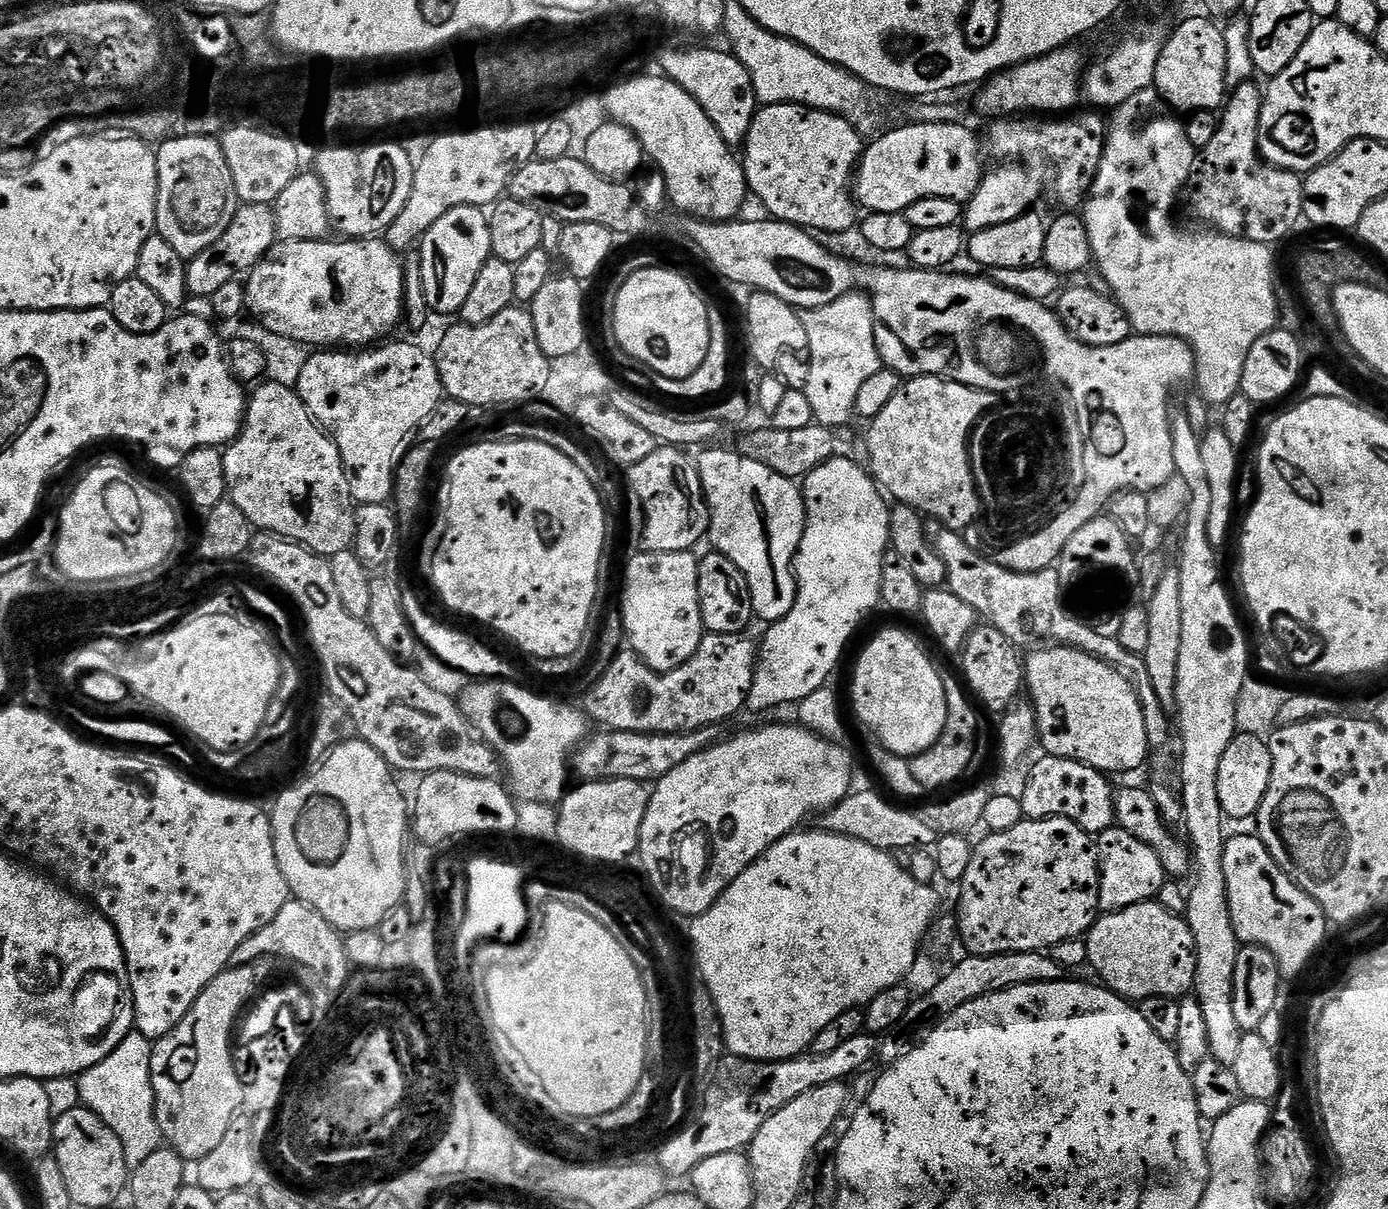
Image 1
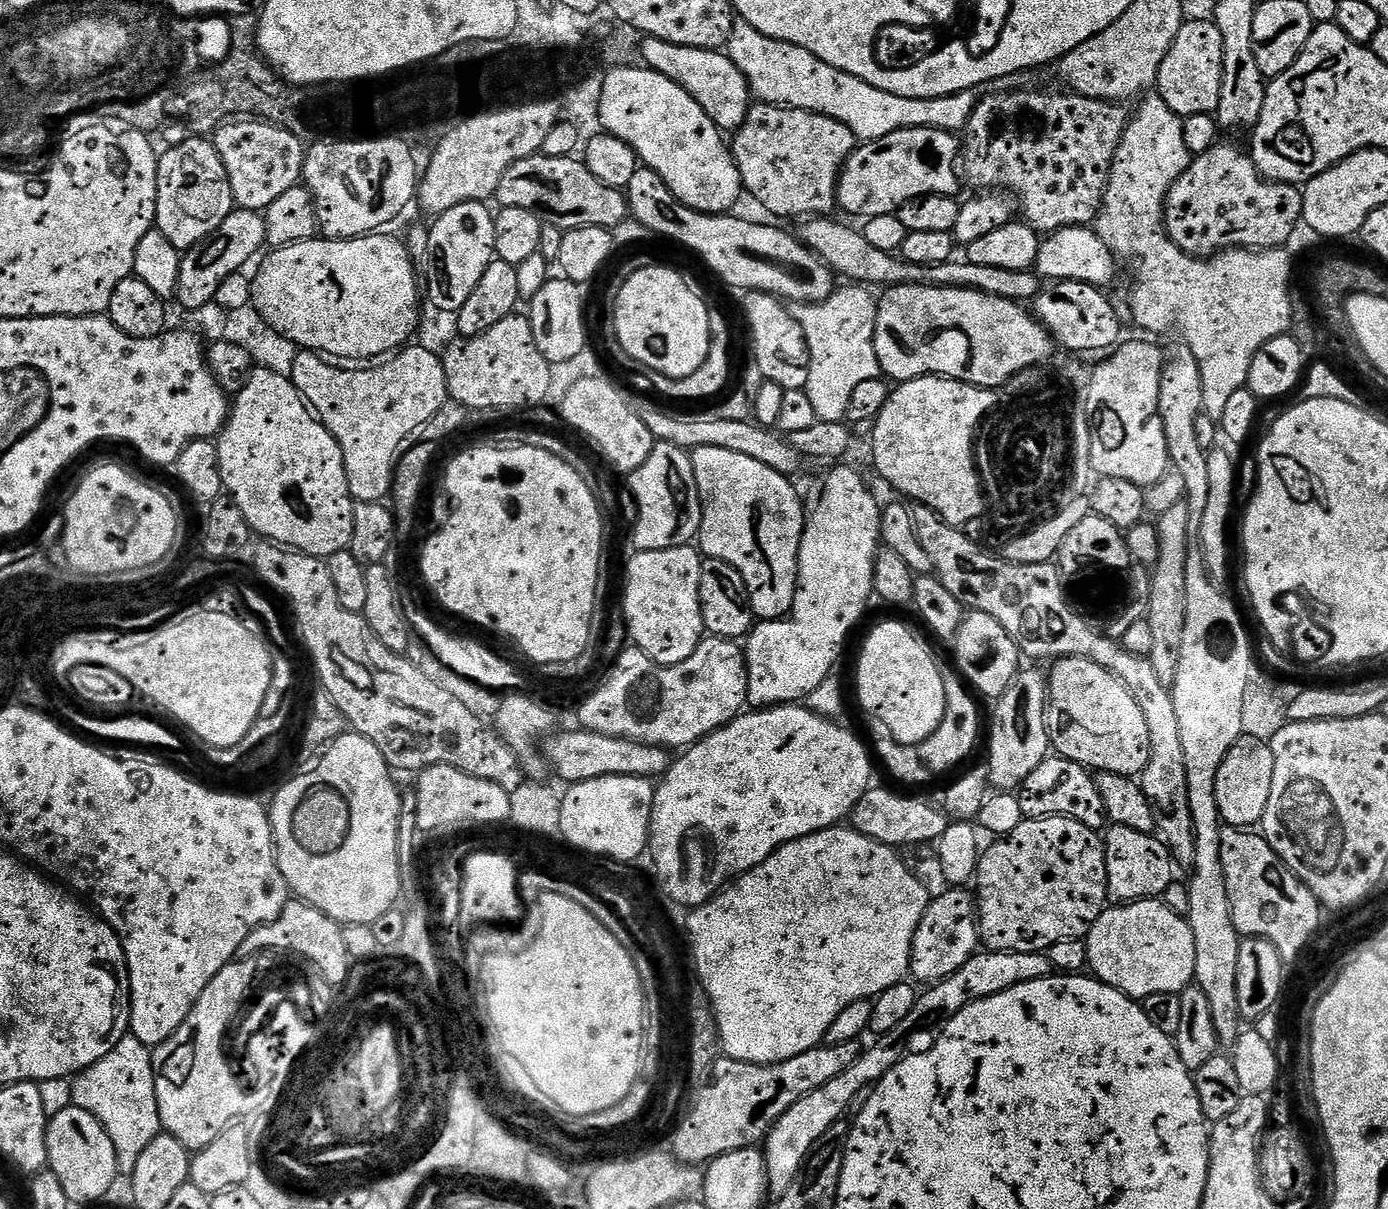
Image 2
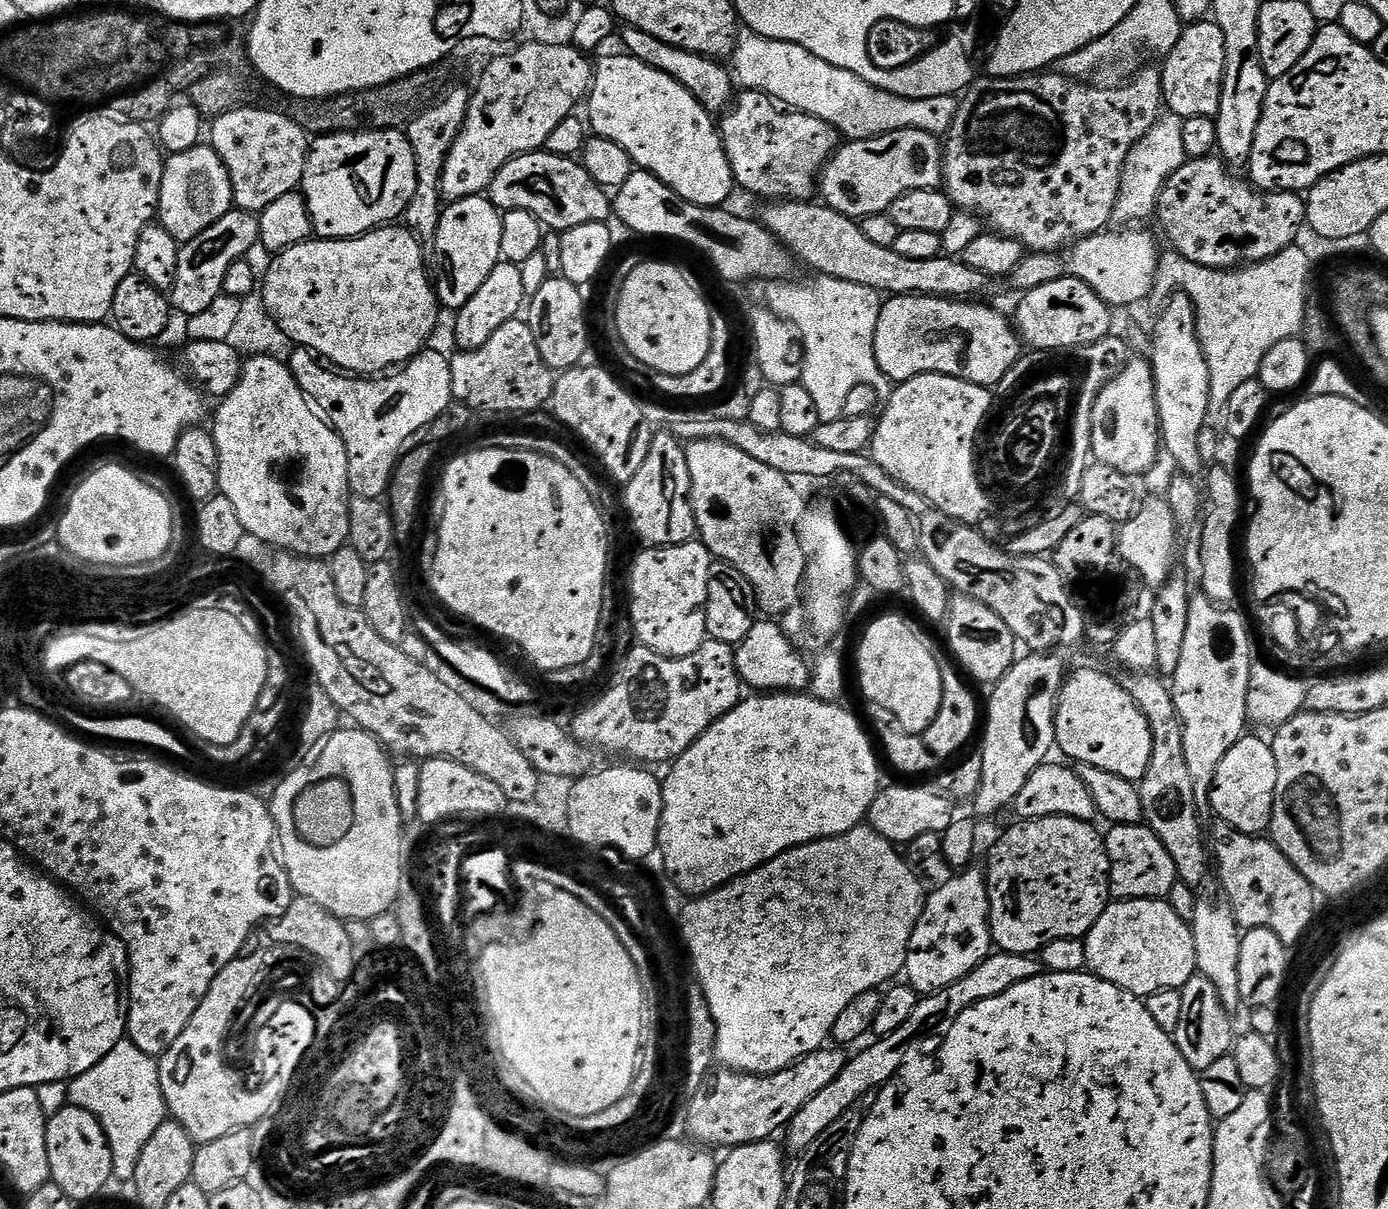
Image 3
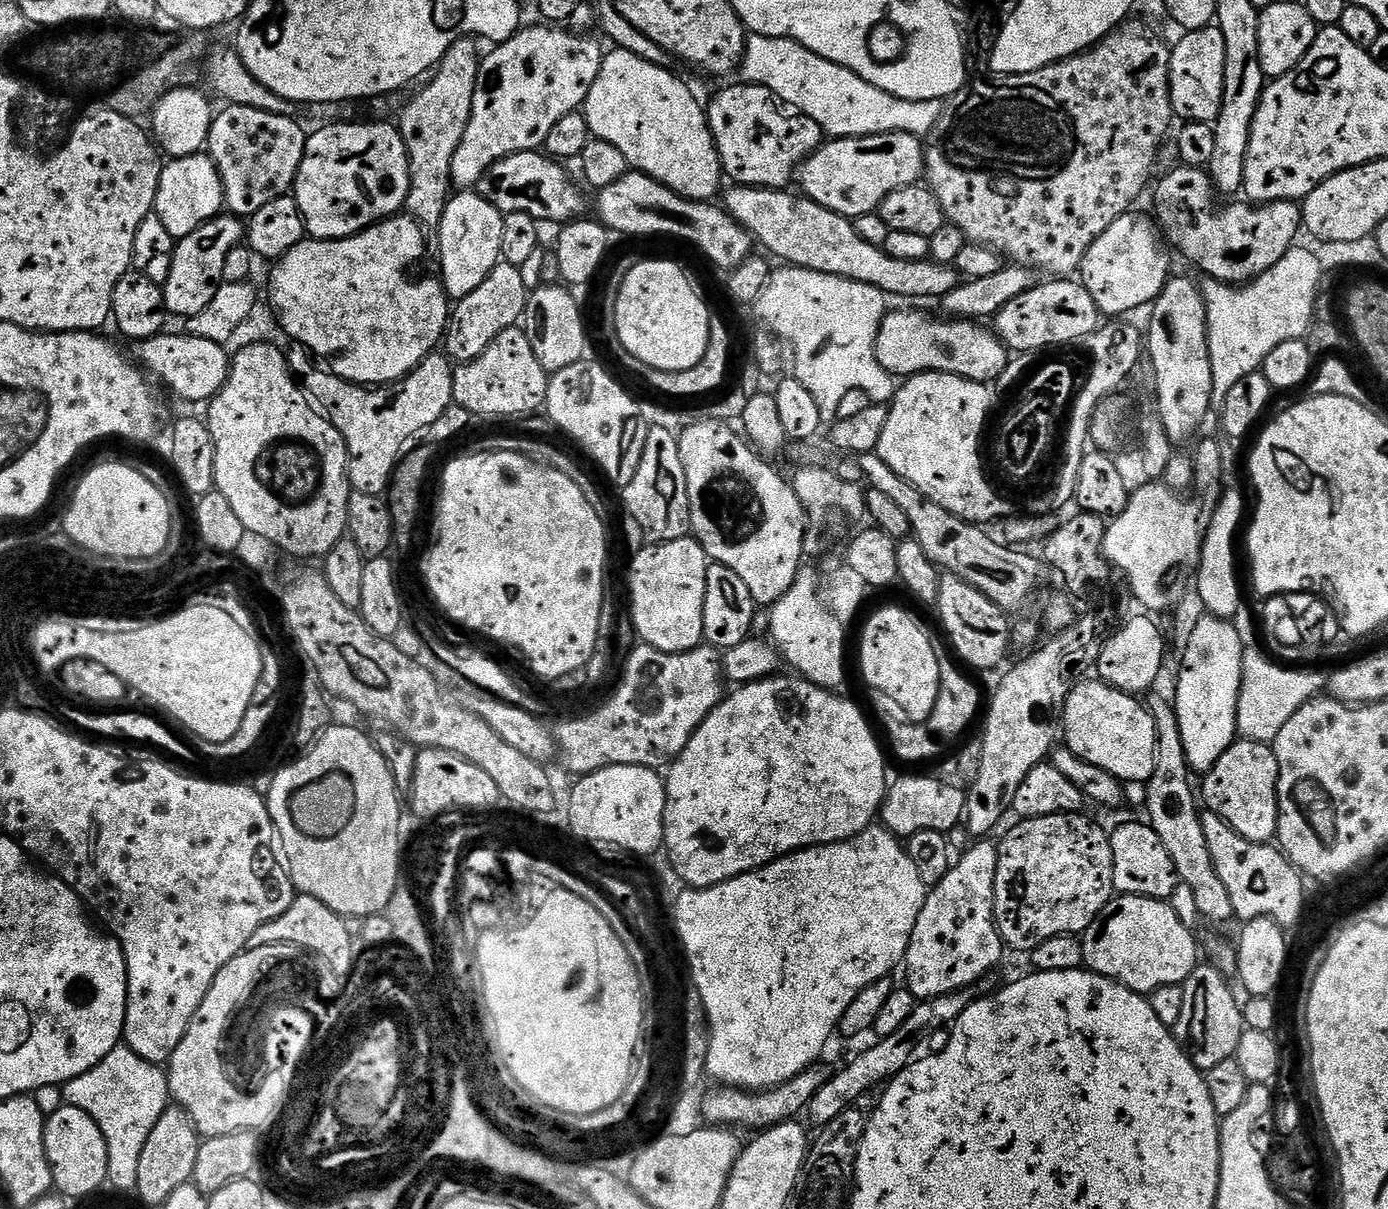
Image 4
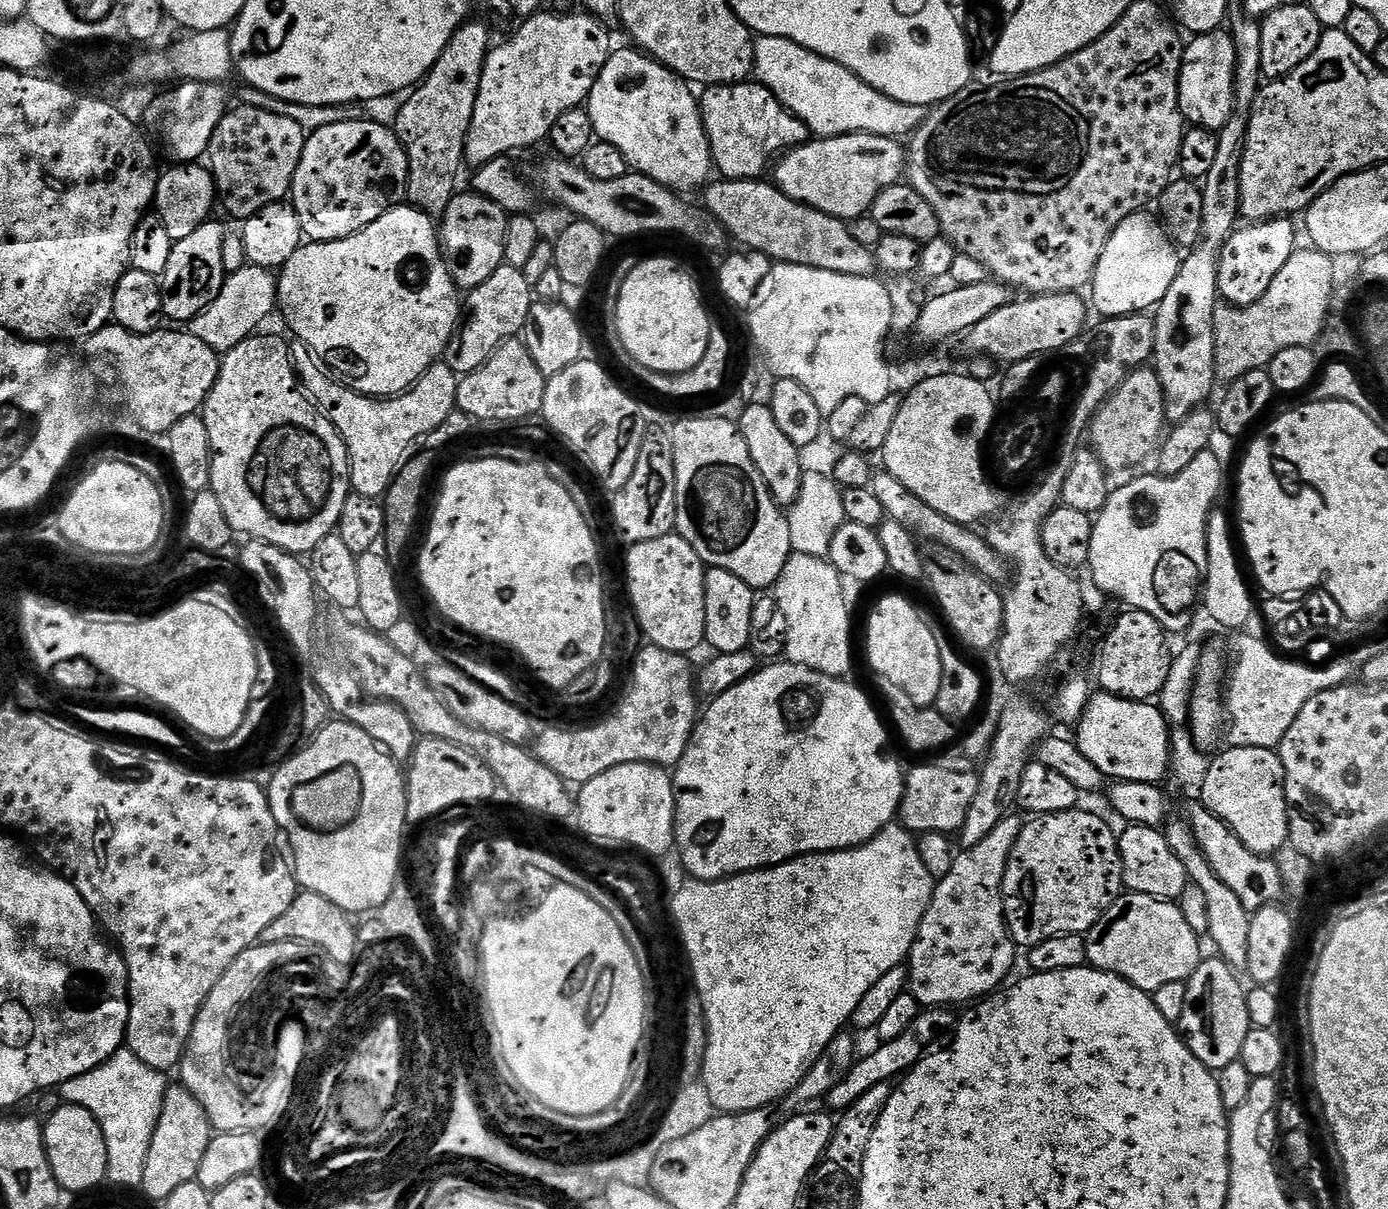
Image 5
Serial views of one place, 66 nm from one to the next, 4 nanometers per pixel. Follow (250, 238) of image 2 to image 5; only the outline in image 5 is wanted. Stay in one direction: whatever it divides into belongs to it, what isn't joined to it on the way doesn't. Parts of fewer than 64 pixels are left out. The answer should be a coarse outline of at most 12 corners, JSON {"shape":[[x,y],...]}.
{"shape":[[226,228],[175,241],[158,277],[167,319],[189,322],[225,282]]}

